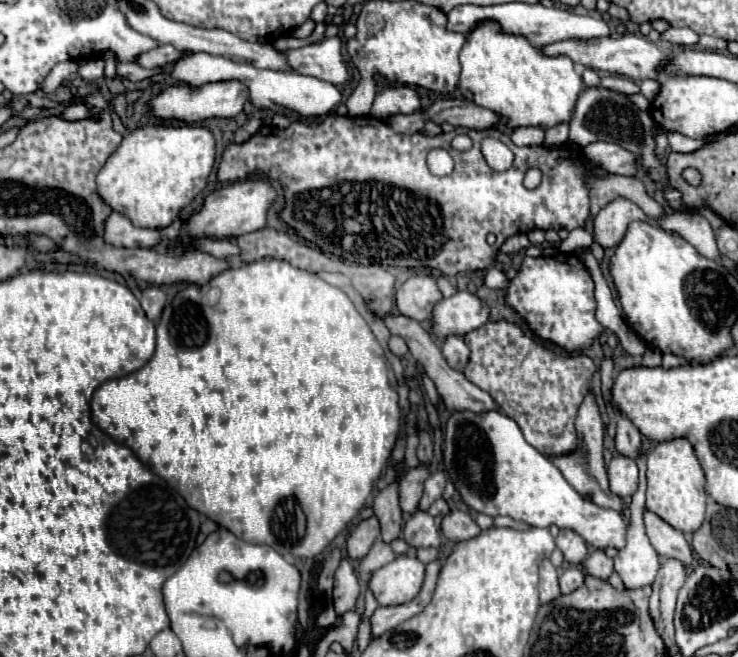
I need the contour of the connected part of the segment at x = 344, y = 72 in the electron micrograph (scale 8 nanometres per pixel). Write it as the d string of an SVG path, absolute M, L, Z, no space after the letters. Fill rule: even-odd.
M326 38L316 44L288 50L286 54L290 66L300 74L314 76L330 84L344 84L348 80L348 68L342 58L340 38Z

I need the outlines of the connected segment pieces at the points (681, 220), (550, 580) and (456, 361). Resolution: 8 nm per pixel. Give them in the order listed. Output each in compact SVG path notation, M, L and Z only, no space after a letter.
M674 212L672 216L662 218L660 226L682 234L682 238L686 238L686 242L690 242L706 258L712 258L712 260L720 258L716 240L714 240L714 232L712 232L708 220L704 220L702 216L688 216L688 214Z
M542 560L540 564L540 604L552 602L558 596L560 596L558 572L550 560Z
M448 336L444 340L442 354L444 354L444 358L448 360L448 364L452 368L456 368L456 370L462 372L464 366L466 366L466 362L468 362L468 354L470 354L470 350L468 350L468 346L464 342L464 336Z

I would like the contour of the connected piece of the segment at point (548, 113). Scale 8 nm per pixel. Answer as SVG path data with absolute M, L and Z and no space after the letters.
M478 22L460 50L462 74L458 88L464 98L500 114L510 128L538 126L548 130L570 120L578 94L584 88L580 74L566 56L546 56L528 38L506 34L498 22Z

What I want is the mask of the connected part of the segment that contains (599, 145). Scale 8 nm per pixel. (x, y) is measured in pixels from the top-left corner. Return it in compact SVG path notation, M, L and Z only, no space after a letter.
M594 142L590 146L584 146L584 156L592 164L602 166L616 176L634 176L638 170L638 158L614 142Z

